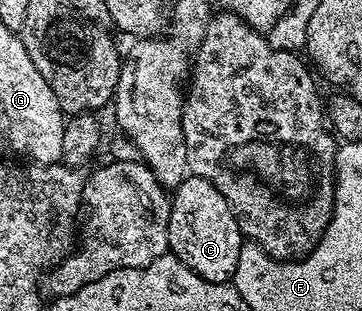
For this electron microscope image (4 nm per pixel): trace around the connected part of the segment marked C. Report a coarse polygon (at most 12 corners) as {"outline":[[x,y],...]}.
{"outline":[[186,178],[166,212],[168,250],[226,284],[243,244],[223,195]]}

